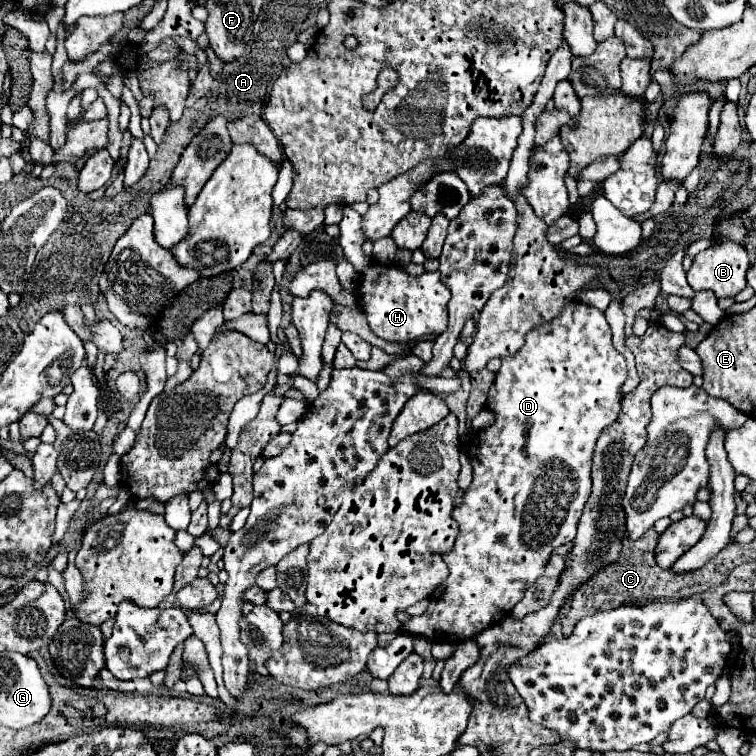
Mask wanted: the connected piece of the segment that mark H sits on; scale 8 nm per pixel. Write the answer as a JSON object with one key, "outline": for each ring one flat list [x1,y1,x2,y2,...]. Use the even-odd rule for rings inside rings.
{"outline":[[347,206,343,220,339,222,339,244,349,258,349,262,355,266,357,274,361,276,359,284,359,306,363,308,367,322,371,330,397,344,405,344,413,338,433,334,439,336,447,328,447,300,449,300,449,288,441,282,439,272,423,272,421,276,413,278,399,270,397,266,371,266,373,262,365,258,361,246,363,246,363,232,361,232,361,216]]}

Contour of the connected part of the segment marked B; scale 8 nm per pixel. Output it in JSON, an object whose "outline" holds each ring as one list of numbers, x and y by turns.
{"outline":[[723,240,695,256,691,270,687,272,687,282,695,292,711,290,717,298,727,298,727,296,735,296,737,292,741,292,747,286,747,280,745,280,747,268,749,268,747,250,741,244]]}

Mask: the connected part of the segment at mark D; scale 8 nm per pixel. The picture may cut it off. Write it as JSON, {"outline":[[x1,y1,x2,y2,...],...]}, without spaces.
{"outline":[[573,300,571,304,563,306,561,316,533,328,525,336,525,344,519,348,519,352,515,352,513,356,503,356,501,358,501,368,495,372,495,382,489,388,489,396,487,396,487,408,491,408,495,412,495,422,493,422,493,426,489,426,485,430,479,430,471,436,467,456,469,456,469,462,473,466,473,480,471,480,469,488,463,492,463,502,459,506,455,506,453,512,451,512,451,516,459,524,459,534,457,534,453,550,443,554,443,560,449,568,449,578,445,578,443,584,439,584,439,588,435,588,435,592,429,596,429,606,421,616,413,616,405,622,399,622,401,632,421,636,421,638,427,638,431,642,451,642,451,644,457,644,465,638,475,638,479,632,483,632,491,624,503,620,503,616,507,616,513,610,513,606,523,598,525,590,531,584,535,584,535,580,539,576,543,576,551,552,555,548,559,548,561,544,567,544,575,538,575,530,577,530,579,516,583,512,583,504,587,502,587,496,591,494,591,456,593,456,593,448,595,448,595,442,601,436,603,428,609,426,611,422,615,422,617,416,619,416,619,410,621,410,619,390,621,390,621,384,625,382,625,378,627,378,627,362,615,350,615,346,611,344,611,330,609,330,609,324,605,320,605,314,597,308,593,308,593,306,587,306,587,304,579,302,579,300]]}

